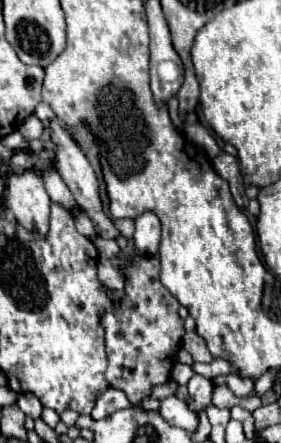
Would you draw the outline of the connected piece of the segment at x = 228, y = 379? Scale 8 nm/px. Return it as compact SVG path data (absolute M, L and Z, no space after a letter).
M220 375L216 379L212 379L214 385L220 385L220 383L226 383L230 387L230 391L236 395L236 397L252 397L254 395L254 381L252 379L246 379L246 377L240 377L240 375Z

